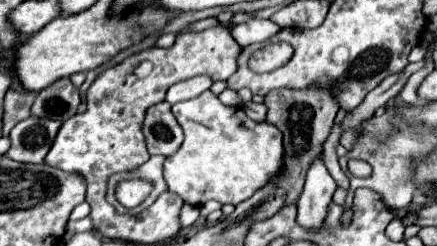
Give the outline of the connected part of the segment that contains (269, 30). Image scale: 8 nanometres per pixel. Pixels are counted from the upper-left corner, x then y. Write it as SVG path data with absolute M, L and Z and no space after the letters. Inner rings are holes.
M250 20L246 24L240 24L240 26L234 26L232 30L232 36L234 40L240 44L240 46L248 46L248 44L254 44L254 42L264 42L268 40L270 36L274 36L276 32L280 30L278 24L274 24L272 20Z

